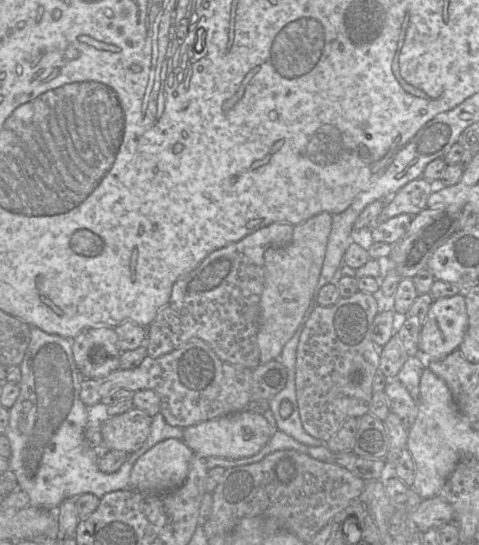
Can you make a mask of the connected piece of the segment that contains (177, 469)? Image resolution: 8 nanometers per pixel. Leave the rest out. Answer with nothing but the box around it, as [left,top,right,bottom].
[130,438,193,493]

